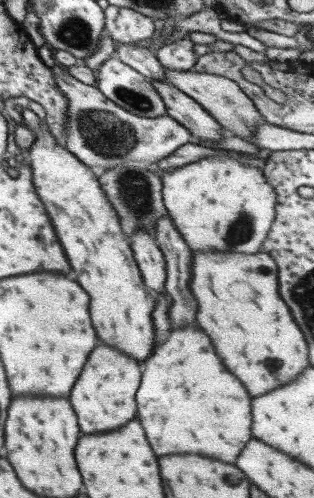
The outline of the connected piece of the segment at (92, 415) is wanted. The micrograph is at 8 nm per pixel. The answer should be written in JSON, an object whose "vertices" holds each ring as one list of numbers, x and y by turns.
{"vertices":[[98,345,90,351,80,377,70,389,70,405,78,417,78,427,82,433,102,433,114,431,126,425,137,415,135,393,141,378,140,363,117,349]]}

